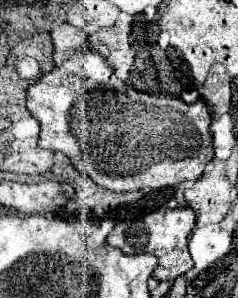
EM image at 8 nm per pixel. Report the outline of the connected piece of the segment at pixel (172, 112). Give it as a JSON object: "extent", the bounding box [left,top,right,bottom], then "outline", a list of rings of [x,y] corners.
{"extent":[27,34,214,192],"outline":[[[159,34],[147,48],[151,54],[145,58],[145,64],[135,64],[131,78],[125,82],[113,74],[113,68],[99,52],[87,50],[77,52],[67,60],[67,64],[43,74],[27,90],[27,110],[41,124],[39,146],[53,152],[63,152],[79,172],[91,176],[99,186],[113,192],[167,186],[199,178],[203,168],[214,157],[212,143],[205,147],[205,120],[209,120],[205,102],[187,106],[179,96],[181,90],[177,78],[183,76],[183,66],[177,64],[175,72],[175,62],[183,62],[185,58],[179,56],[171,44],[161,42]]]}

